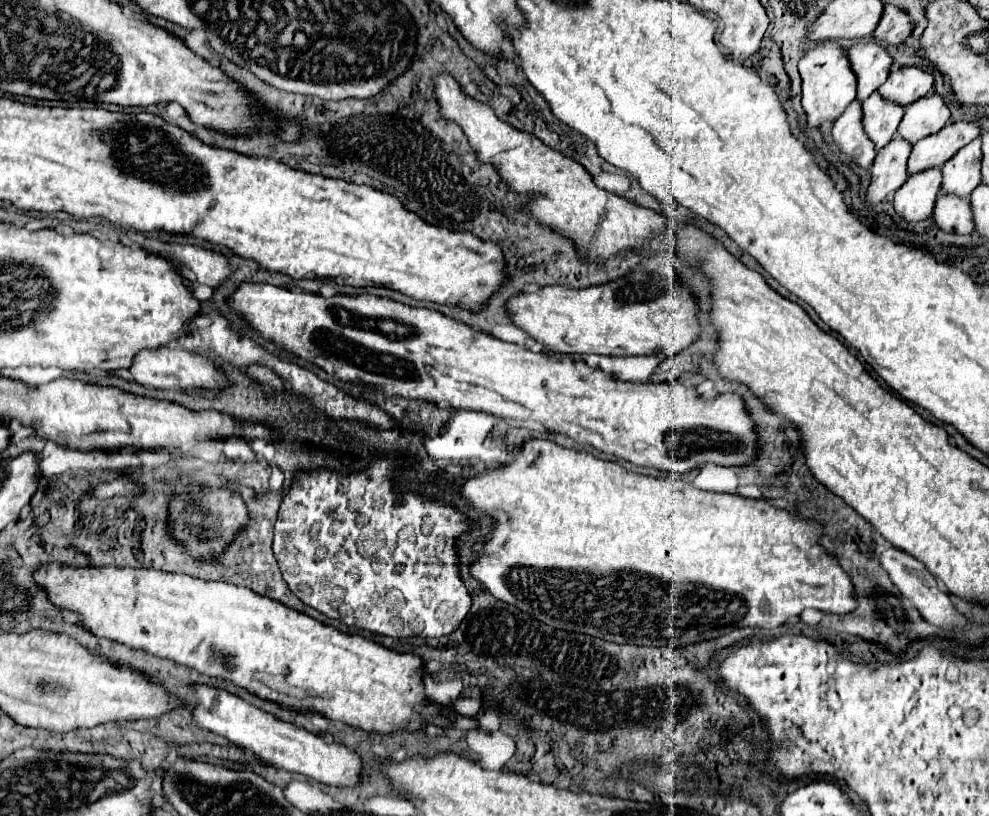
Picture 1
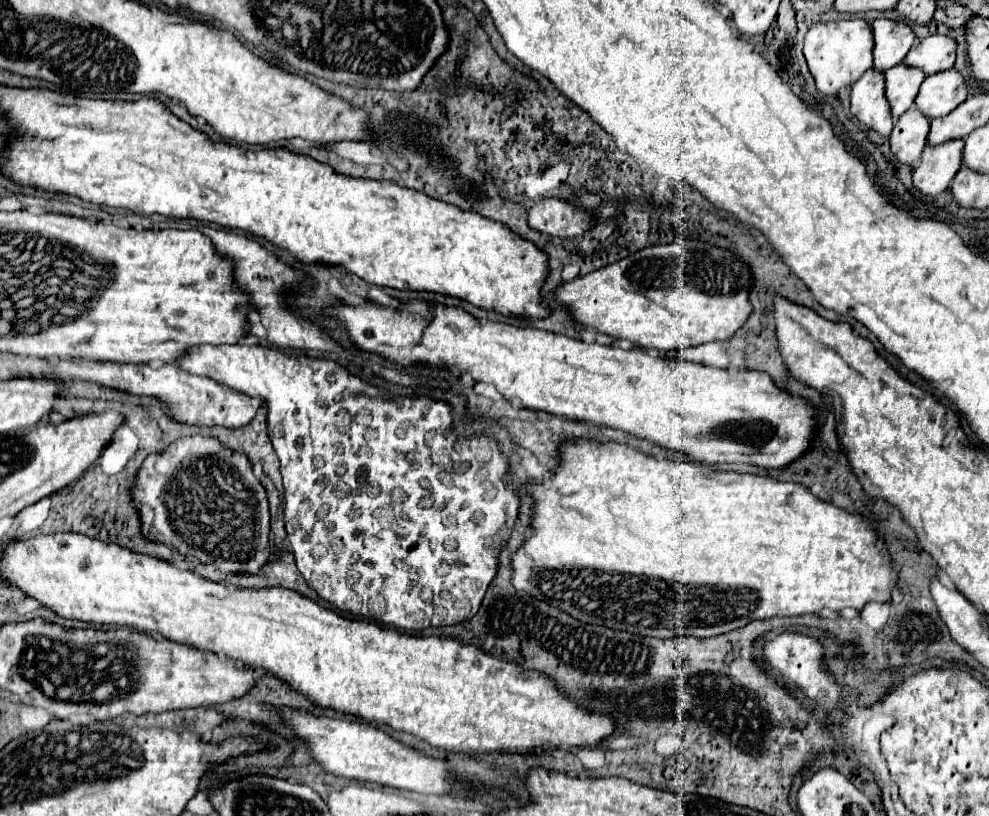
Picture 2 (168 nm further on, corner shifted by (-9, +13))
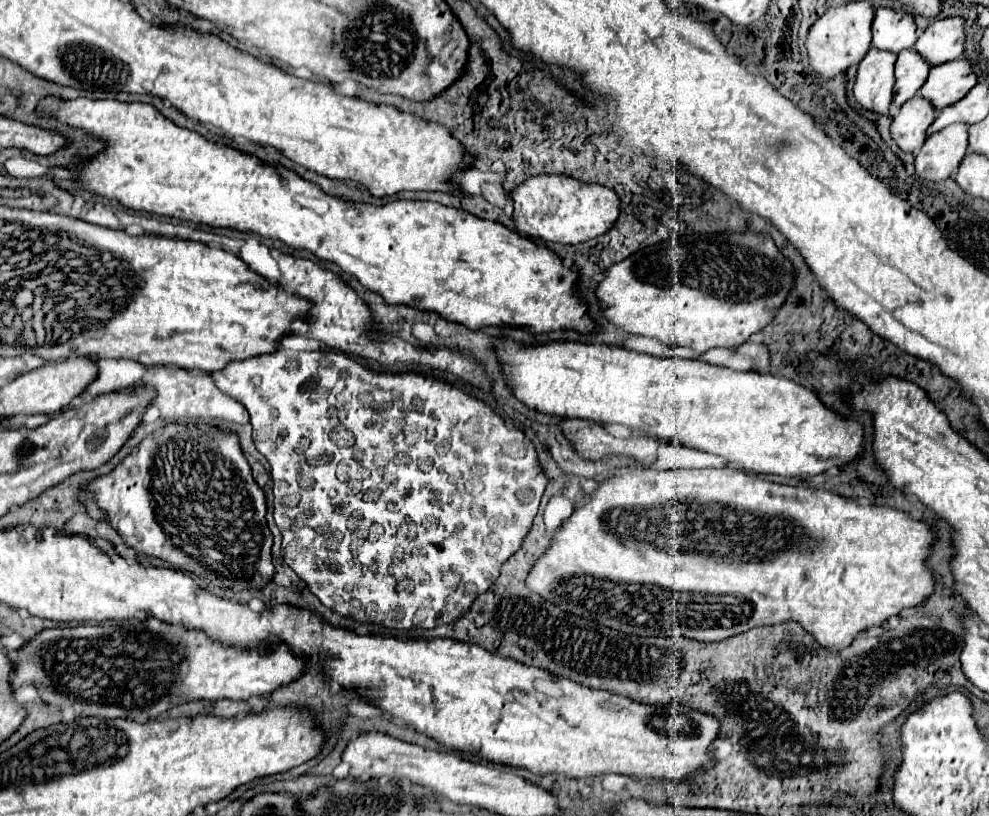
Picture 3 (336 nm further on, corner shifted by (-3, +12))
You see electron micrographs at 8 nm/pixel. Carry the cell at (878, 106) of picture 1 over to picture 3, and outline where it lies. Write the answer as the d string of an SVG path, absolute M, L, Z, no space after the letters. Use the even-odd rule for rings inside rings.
M905 50L897 54L895 86L893 86L893 108L895 110L919 92L919 88L925 84L929 68L931 66L925 64L925 60L921 60L921 56L917 56L917 52L913 50Z

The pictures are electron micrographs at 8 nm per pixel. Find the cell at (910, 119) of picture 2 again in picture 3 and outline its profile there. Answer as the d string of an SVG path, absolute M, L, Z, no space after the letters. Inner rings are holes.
M919 94L907 100L901 110L893 116L891 138L903 150L917 154L927 138L927 128L935 120L933 106Z

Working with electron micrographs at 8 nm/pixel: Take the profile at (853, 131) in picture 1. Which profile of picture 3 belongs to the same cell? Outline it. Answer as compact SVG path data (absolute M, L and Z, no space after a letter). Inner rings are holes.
M871 48L871 52L861 60L853 86L853 96L861 104L861 108L881 116L889 116L893 90L893 64L895 64L893 54L877 52L875 48Z

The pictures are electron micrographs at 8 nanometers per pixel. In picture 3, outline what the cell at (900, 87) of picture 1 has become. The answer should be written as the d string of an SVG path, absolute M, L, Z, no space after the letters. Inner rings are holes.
M959 16L933 22L915 42L915 50L931 66L963 58L963 42L965 42L963 24L965 20Z

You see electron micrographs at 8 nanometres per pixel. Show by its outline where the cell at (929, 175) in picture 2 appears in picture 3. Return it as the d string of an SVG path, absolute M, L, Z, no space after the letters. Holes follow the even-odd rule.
M953 124L931 134L915 156L915 172L929 182L951 178L967 152L967 124Z

